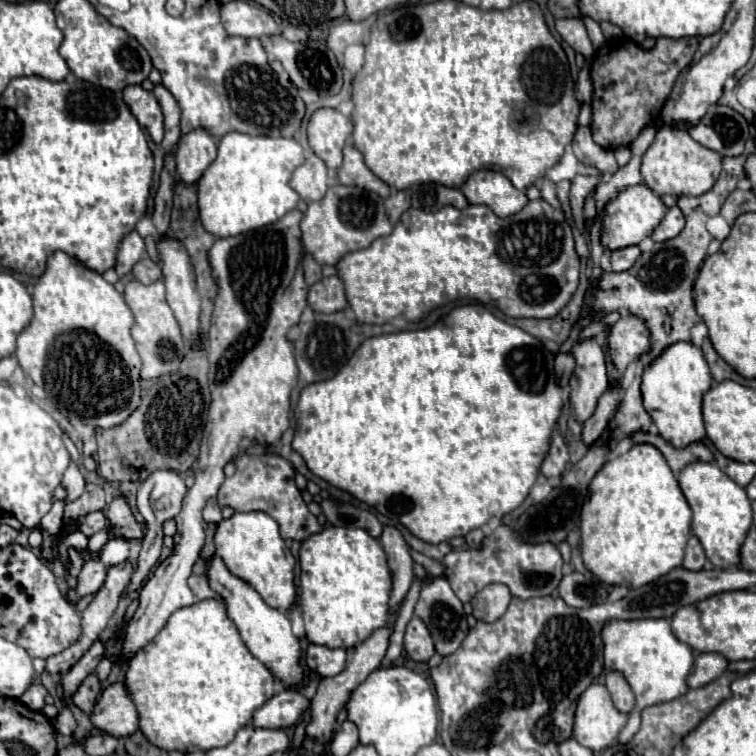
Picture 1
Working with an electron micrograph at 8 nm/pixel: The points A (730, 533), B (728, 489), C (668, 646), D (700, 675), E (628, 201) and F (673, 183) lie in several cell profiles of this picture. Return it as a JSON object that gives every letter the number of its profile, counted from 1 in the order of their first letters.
{"A":1,"B":1,"C":2,"D":3,"E":4,"F":5}

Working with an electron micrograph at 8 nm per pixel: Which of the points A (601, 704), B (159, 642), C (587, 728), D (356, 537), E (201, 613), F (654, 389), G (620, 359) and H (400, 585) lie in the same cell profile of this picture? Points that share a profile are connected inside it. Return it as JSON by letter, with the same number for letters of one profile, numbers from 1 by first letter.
{"A":1,"B":2,"C":1,"D":3,"E":2,"F":4,"G":5,"H":6}

